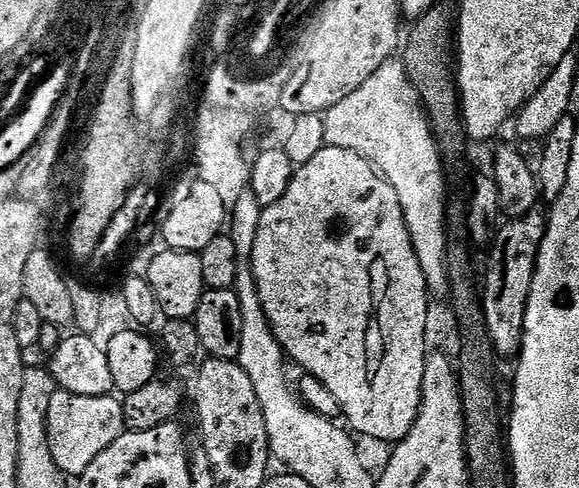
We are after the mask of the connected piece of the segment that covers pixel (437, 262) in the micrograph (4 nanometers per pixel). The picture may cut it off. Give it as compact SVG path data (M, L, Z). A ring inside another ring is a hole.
M390 60L386 62L384 66L379 68L379 72L375 72L362 84L360 90L351 92L351 96L347 96L345 102L335 104L335 108L325 111L323 115L325 119L325 144L335 148L346 146L349 150L364 154L367 161L373 163L380 174L389 181L391 188L395 188L395 196L399 196L399 204L403 208L407 232L411 236L411 244L415 248L415 256L419 260L419 268L423 268L423 276L425 277L425 282L429 285L429 293L433 296L437 296L437 294L445 296L449 293L449 276L445 267L445 254L449 251L451 241L450 235L445 235L445 222L447 223L445 173L447 173L447 170L442 163L441 153L437 150L437 141L433 139L433 132L428 117L414 105L415 107L409 106L406 108L405 119L402 122L396 122L395 119L389 118L386 122L378 124L377 131L373 131L373 126L369 122L365 122L360 126L360 122L365 118L365 106L361 102L369 102L372 98L397 98L404 90L408 91L409 89L409 80L405 77L405 71L400 61ZM344 118L350 122L350 126L346 130L344 124L341 123Z

